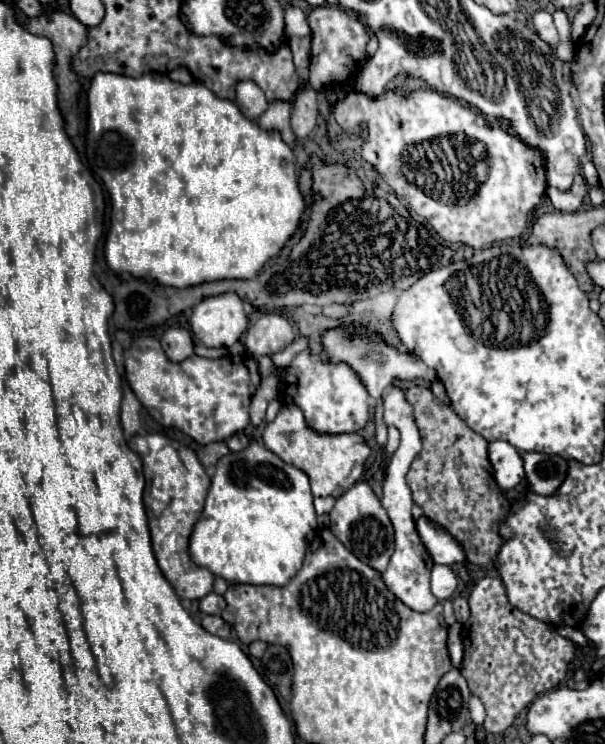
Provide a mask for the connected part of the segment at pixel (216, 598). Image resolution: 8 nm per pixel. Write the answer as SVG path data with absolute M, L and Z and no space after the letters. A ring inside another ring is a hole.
M214 592L206 594L200 600L200 612L204 612L204 614L220 614L224 608L226 608L224 598L220 594L214 594Z

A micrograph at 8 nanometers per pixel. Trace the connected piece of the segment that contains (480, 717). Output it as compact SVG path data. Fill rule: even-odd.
M472 694L472 698L470 698L470 716L472 716L472 720L474 720L474 724L482 724L484 722L484 716L486 716L486 710L484 710L484 706L482 706L482 702L480 702L480 698L478 696L474 696Z

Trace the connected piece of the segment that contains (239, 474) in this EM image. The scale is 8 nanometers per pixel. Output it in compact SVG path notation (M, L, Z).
M252 440L242 452L230 452L216 462L216 474L212 478L204 514L192 528L188 552L196 566L208 568L214 576L220 576L230 584L284 586L300 570L306 548L311 537L318 533L317 529L308 476Z

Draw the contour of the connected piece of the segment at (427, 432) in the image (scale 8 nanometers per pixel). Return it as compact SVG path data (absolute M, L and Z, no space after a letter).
M424 386L410 388L406 392L406 400L412 404L414 422L420 430L420 438L422 438L422 450L418 452L418 456L414 458L414 462L406 474L406 482L412 490L414 502L422 508L422 512L428 520L436 522L450 536L454 536L454 540L458 540L458 544L464 548L466 560L470 564L478 564L478 566L492 564L494 566L498 548L502 548L500 524L508 516L510 502L506 500L506 496L498 488L498 484L494 484L494 478L492 478L494 468L488 460L488 442L480 434L476 434L450 406L444 406L438 398L434 398L434 394L428 388L424 388Z

